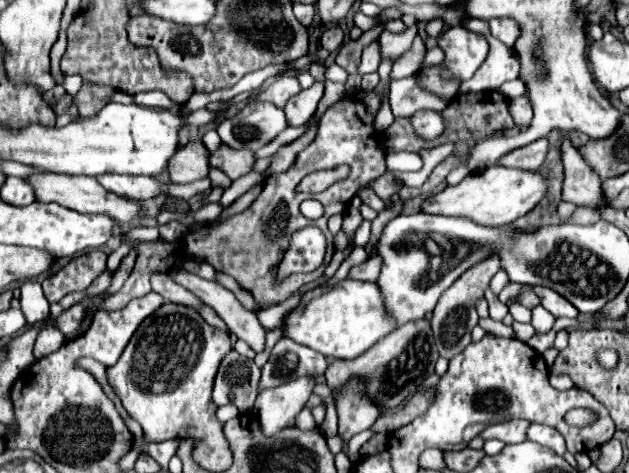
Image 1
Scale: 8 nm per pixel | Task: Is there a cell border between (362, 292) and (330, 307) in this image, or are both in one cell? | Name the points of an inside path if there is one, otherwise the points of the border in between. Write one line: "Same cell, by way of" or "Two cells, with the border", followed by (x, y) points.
Same cell, by way of (346, 300)

